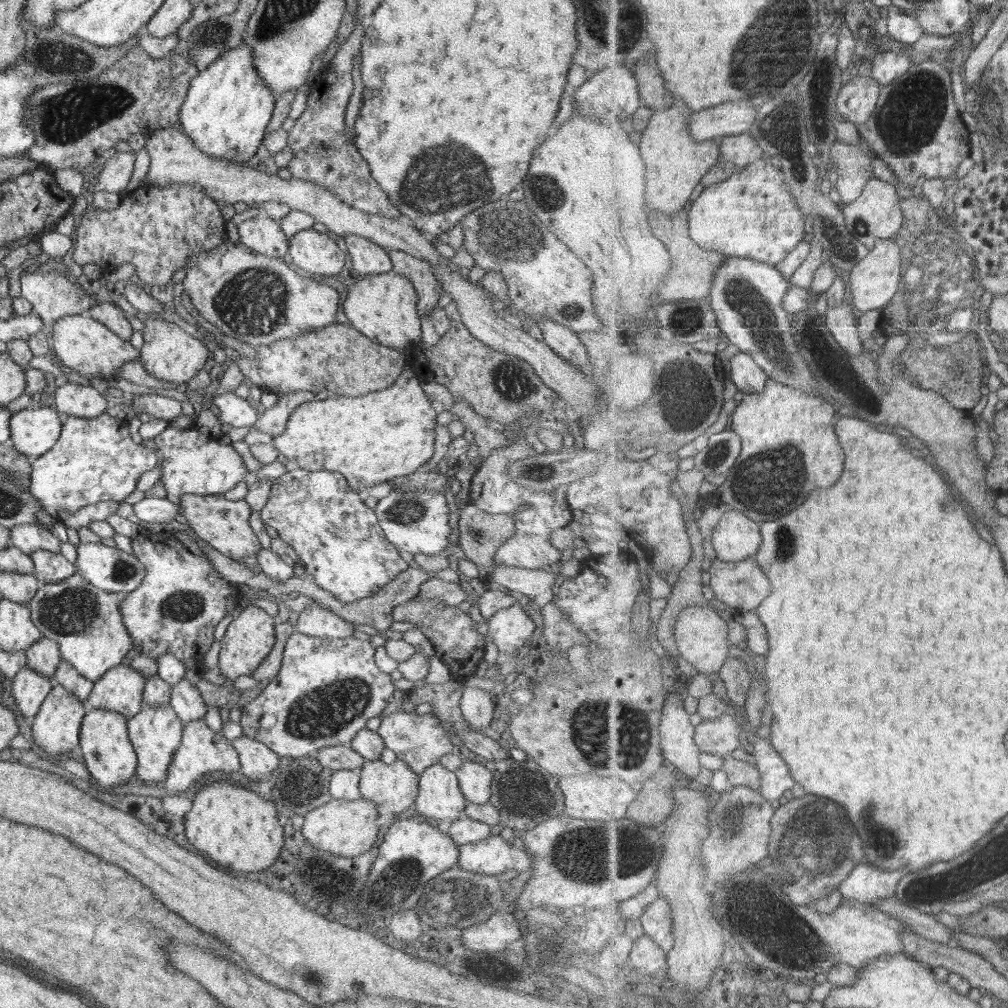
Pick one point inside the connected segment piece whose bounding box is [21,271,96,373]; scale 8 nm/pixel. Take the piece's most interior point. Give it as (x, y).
(51, 295)

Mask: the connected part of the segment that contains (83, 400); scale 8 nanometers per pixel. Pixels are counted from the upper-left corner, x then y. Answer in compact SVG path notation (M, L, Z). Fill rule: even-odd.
M77 382L58 387L55 390L55 403L57 410L80 418L94 418L110 406L98 389Z

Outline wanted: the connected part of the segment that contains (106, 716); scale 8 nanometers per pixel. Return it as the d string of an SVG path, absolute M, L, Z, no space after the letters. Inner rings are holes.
M89 708L83 718L79 744L83 762L92 776L102 786L127 784L137 769L137 754L129 739L127 718L119 712Z

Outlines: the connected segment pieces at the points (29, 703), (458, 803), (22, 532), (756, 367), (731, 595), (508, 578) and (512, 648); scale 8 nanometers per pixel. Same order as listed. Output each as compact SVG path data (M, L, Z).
M22 667L13 678L12 694L20 712L33 719L54 683L38 671Z
M440 763L421 772L415 804L424 818L434 818L442 826L462 816L468 801L462 794L455 772Z
M34 523L12 526L10 542L11 545L30 556L32 551L38 549L49 550L54 554L58 554L61 544L60 540L53 536L51 532L44 530L44 528L38 528Z
M744 350L731 360L732 380L745 394L764 392L771 379L769 372L754 358L753 354Z
M718 556L710 573L716 596L741 612L756 611L774 590L756 556L741 562L726 562Z
M495 565L492 576L491 586L524 592L540 607L554 600L555 592L552 590L552 585L556 574L548 569L522 569Z
M516 602L488 619L488 637L500 652L516 654L532 637L536 625L526 609Z

